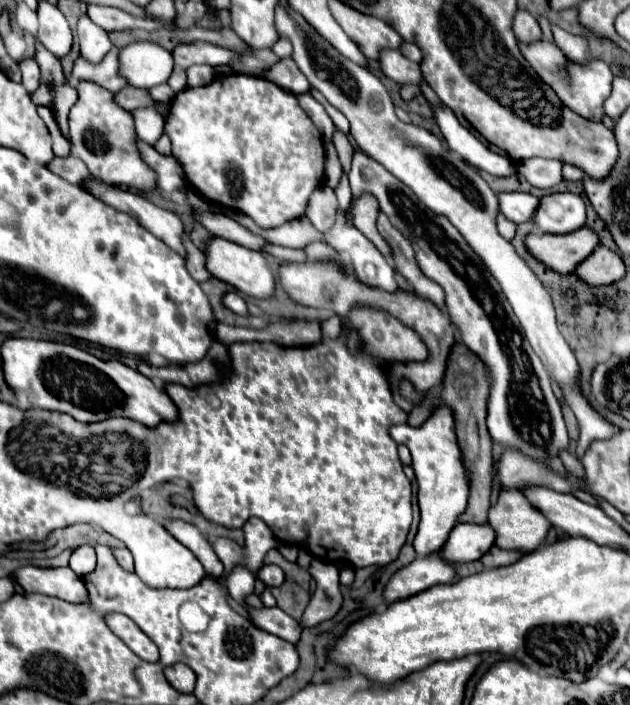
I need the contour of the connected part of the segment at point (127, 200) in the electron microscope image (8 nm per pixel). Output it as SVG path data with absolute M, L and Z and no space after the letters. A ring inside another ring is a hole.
M86 179L84 183L86 183L88 191L92 195L96 195L100 201L116 207L118 211L132 215L142 227L152 231L152 235L156 235L158 239L168 243L168 247L174 249L180 257L186 257L186 247L182 241L186 231L184 231L182 219L176 213L152 205L142 195L136 195L130 191L118 191L110 185L104 185L98 179L90 179L90 181Z

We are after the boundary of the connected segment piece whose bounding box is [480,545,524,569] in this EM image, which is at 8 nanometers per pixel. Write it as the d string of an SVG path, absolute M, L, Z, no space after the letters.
M492 547L480 561L484 563L484 567L486 569L490 569L490 567L502 567L502 565L512 565L512 563L516 563L520 557L522 557L524 553L522 551L504 551L504 549L500 549L500 547Z

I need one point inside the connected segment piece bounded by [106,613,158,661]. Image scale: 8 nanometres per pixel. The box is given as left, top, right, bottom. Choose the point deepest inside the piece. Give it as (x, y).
(126, 629)

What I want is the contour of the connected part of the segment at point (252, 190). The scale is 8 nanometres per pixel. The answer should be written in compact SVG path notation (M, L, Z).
M238 73L238 75L224 75L224 77L216 77L210 85L206 87L188 87L184 91L180 91L172 105L170 105L170 115L168 115L168 121L166 121L166 127L164 131L168 133L170 141L172 141L172 155L176 155L178 163L184 167L184 173L186 173L186 179L192 187L196 187L198 191L202 191L202 195L222 207L228 207L228 209L236 209L236 211L242 211L246 213L248 217L252 217L260 227L278 227L290 219L296 219L296 217L302 217L304 211L306 211L306 205L308 205L308 197L312 195L312 191L322 183L324 179L324 141L322 141L322 135L318 131L318 127L312 123L312 119L306 115L306 111L298 105L298 99L294 93L290 91L284 91L282 87L274 85L272 81L268 79L260 79L260 77L252 77L252 75L244 75L244 73Z

